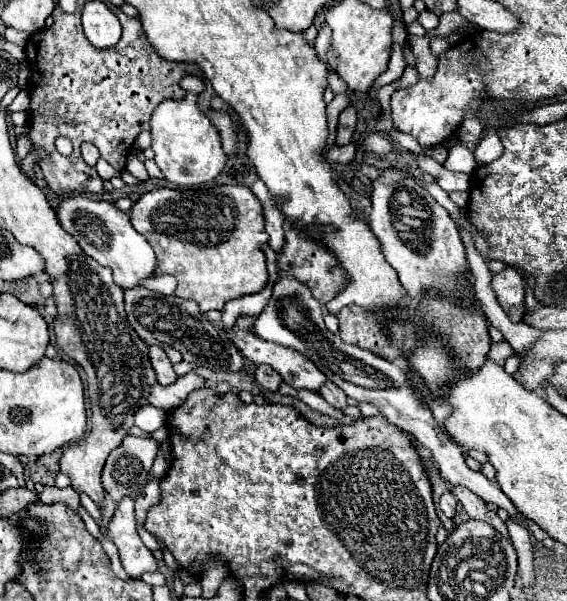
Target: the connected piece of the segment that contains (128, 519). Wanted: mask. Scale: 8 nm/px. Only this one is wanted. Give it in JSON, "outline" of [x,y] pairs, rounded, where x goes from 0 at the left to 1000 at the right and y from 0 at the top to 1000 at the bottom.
{"outline":[[[228,825],[206,839],[203,855],[189,875],[189,889],[210,915],[210,932],[220,952],[231,962],[249,962],[249,955],[277,948],[277,932],[242,889],[235,839],[238,835]]]}

